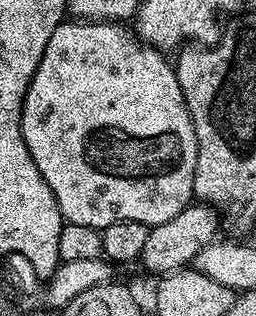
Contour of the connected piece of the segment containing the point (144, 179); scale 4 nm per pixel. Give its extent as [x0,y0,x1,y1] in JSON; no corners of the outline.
[21,21,197,228]

